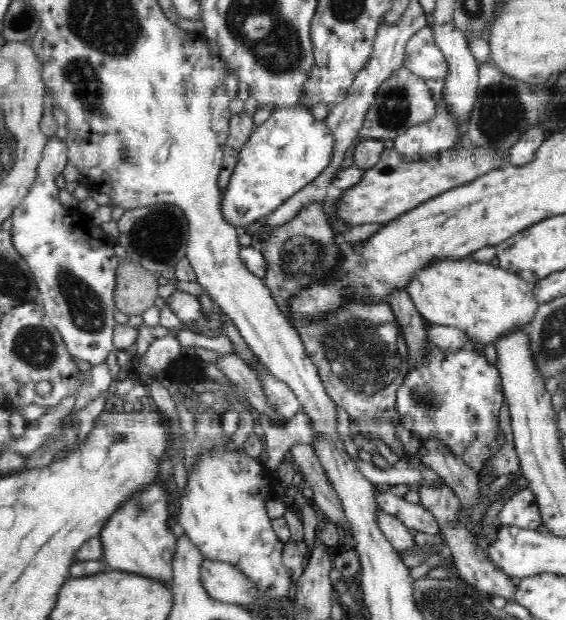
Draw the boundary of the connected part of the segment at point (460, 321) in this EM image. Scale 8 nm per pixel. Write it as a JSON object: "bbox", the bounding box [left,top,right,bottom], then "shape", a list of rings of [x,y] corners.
{"bbox":[406,256,539,348],"shape":[[[467,256],[435,259],[416,272],[406,291],[423,318],[435,325],[459,327],[465,331],[469,342],[477,348],[484,348],[487,344],[495,344],[506,332],[525,328],[531,322],[539,306],[533,287],[533,283],[500,266],[481,263]]]}

